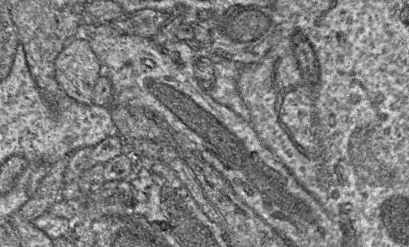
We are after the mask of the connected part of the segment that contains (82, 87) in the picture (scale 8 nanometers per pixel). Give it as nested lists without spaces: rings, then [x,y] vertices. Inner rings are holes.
[[[78,35],[66,44],[55,59],[54,70],[57,83],[69,97],[81,104],[93,103],[100,62],[85,38]]]

